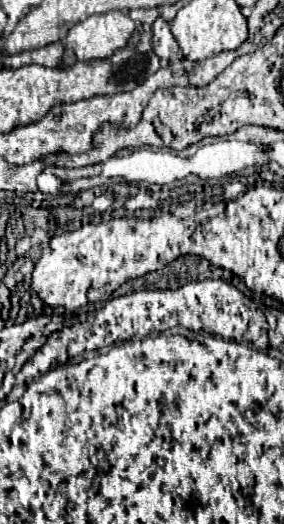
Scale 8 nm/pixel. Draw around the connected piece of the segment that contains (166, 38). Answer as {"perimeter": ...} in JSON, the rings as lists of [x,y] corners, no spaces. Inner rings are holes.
{"perimeter":[[[158,18],[158,20],[152,24],[152,48],[154,48],[154,52],[156,52],[160,58],[164,58],[164,60],[168,60],[170,54],[172,54],[174,50],[178,50],[178,44],[176,44],[172,32],[170,32],[170,24],[164,22],[162,18]]]}

